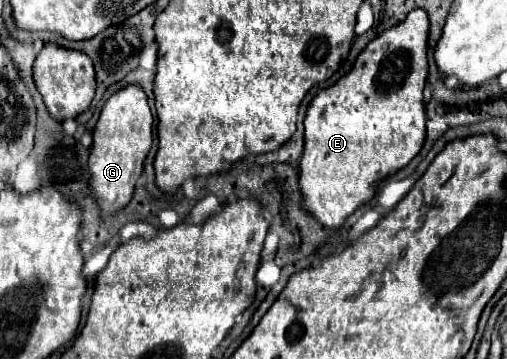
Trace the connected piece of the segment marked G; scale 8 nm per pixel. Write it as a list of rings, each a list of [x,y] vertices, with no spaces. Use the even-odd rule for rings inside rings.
[[[130,84],[118,92],[114,92],[98,118],[98,124],[92,132],[92,148],[90,148],[90,186],[96,194],[96,200],[102,208],[102,214],[110,214],[126,206],[134,194],[136,180],[140,178],[146,154],[152,146],[152,112],[148,106],[146,92]]]

